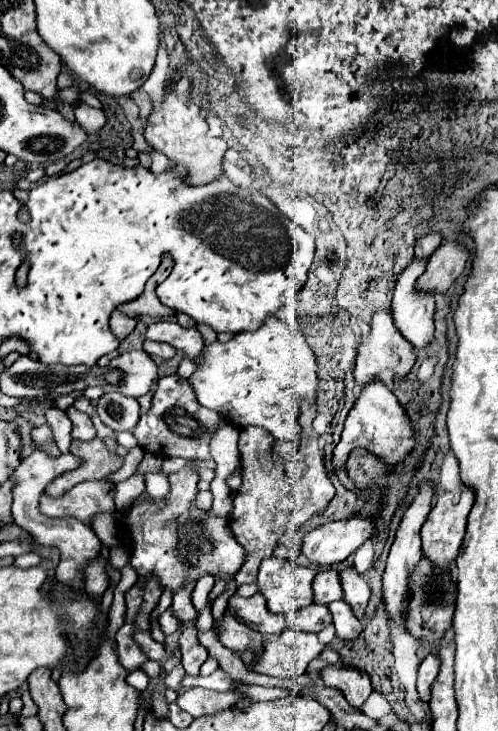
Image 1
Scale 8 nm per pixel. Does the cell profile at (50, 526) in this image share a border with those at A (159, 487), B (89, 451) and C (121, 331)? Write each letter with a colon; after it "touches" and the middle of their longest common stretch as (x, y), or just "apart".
A: apart
B: touches (68, 470)
C: apart

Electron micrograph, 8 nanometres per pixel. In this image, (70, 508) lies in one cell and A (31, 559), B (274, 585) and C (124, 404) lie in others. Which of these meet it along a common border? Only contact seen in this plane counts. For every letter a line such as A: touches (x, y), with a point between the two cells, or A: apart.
A: apart
B: apart
C: apart

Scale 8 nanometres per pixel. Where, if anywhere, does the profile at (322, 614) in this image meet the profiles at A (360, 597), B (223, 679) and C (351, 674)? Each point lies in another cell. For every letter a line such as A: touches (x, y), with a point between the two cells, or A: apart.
A: apart
B: apart
C: apart

